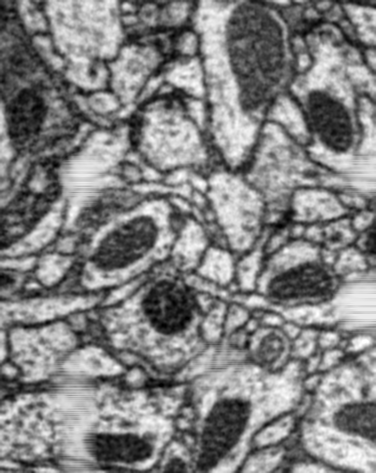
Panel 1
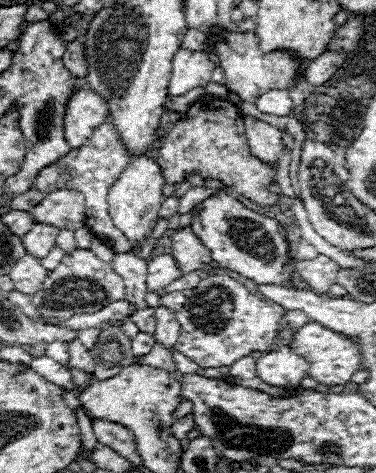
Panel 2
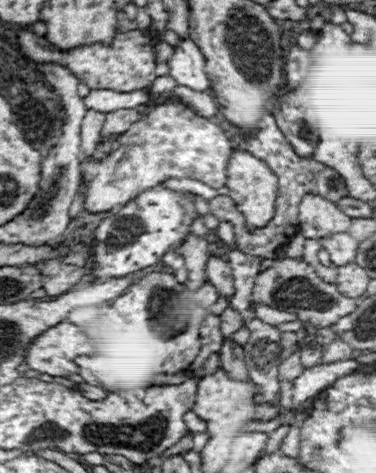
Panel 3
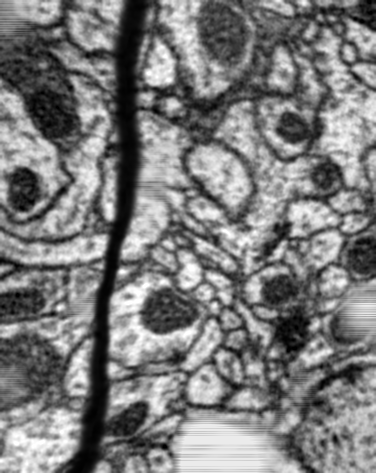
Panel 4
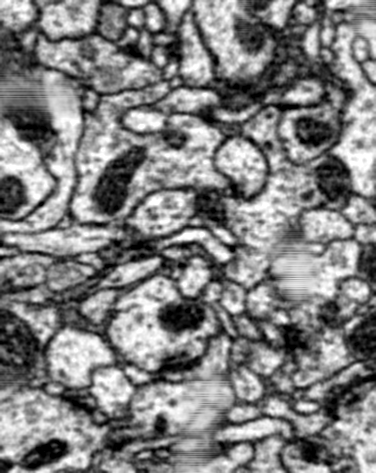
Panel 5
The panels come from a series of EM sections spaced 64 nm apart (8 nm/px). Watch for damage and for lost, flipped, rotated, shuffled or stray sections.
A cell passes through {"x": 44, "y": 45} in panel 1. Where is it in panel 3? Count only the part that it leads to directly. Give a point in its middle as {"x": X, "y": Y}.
{"x": 62, "y": 173}

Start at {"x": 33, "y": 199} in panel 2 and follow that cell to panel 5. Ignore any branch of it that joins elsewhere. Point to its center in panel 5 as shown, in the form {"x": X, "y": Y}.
{"x": 360, "y": 211}

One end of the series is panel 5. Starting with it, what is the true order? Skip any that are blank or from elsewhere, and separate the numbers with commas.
5, 4, 3, 2, 1

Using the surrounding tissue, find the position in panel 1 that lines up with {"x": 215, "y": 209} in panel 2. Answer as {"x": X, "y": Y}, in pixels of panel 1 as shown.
{"x": 165, "y": 207}

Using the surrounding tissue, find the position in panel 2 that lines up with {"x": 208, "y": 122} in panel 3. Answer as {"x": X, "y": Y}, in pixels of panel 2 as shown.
{"x": 173, "y": 123}

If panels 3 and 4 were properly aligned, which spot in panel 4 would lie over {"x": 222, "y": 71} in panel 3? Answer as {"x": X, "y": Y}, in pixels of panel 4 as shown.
{"x": 193, "y": 66}

